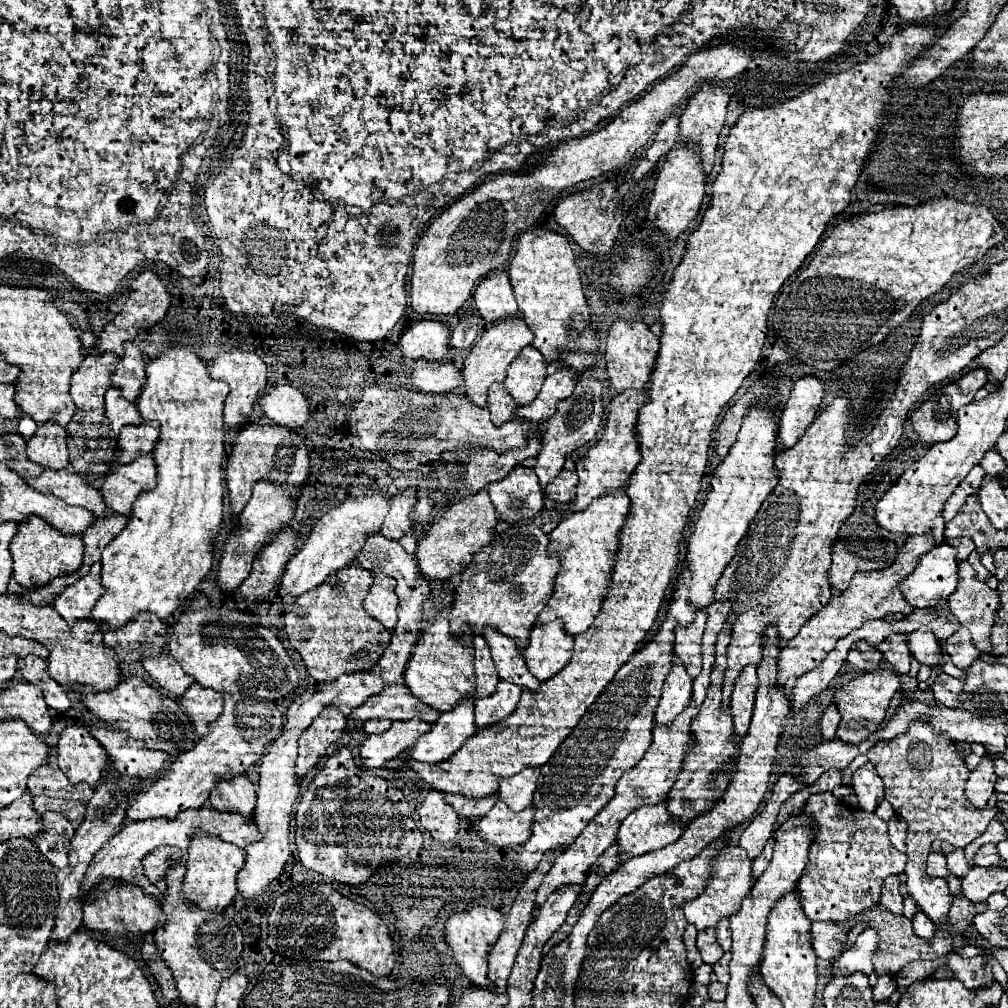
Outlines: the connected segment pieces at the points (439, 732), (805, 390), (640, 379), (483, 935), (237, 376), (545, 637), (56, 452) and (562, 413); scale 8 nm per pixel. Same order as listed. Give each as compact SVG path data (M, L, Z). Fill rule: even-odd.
M467 695L467 697L461 697L451 711L441 713L439 721L431 727L431 731L427 731L415 741L415 747L411 747L411 751L405 751L403 755L399 755L399 759L387 763L387 767L399 769L405 763L407 755L415 757L417 761L425 761L425 763L445 761L475 731L477 731L475 699Z
M805 375L795 383L779 421L779 439L783 443L783 449L789 449L799 441L809 423L815 419L821 399L823 385L817 377Z
M617 319L605 337L605 367L607 367L607 375L609 381L615 385L617 391L623 391L627 387L637 387L641 389L647 379L649 373L653 371L655 359L659 353L659 339L651 333L651 329L643 323L637 321L627 321L627 319Z
M473 907L465 913L453 915L445 925L445 939L457 959L457 963L463 967L463 973L479 987L491 989L493 981L487 977L487 959L491 953L491 947L499 939L505 925L505 915L499 909L493 907Z
M233 349L233 351L221 353L213 361L209 361L207 365L209 365L209 375L213 379L223 379L231 387L231 391L229 391L229 395L225 399L225 409L223 409L225 423L229 427L243 423L243 419L247 419L249 413L253 411L255 399L265 391L265 385L267 385L267 365L263 363L263 359L259 355L255 355L251 351L241 351L241 349Z
M559 619L533 627L529 645L523 649L525 663L539 681L545 681L551 675L559 673L569 663L571 655L573 641Z
M47 421L27 439L27 457L49 469L63 469L69 463L65 439L65 429L53 421Z
M585 377L579 381L579 387L575 387L575 395L571 399L565 399L559 403L557 413L547 421L547 431L543 435L543 451L537 455L535 473L539 477L541 487L551 483L563 469L565 455L577 451L585 443L594 440L602 430L603 419L603 387L597 379Z

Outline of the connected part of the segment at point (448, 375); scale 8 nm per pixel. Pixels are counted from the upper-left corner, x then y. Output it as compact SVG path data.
M415 359L411 369L411 383L421 393L449 393L461 385L461 371L453 363L435 363Z

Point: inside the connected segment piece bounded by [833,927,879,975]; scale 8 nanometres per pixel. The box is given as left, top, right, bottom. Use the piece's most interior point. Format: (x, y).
(860, 957)

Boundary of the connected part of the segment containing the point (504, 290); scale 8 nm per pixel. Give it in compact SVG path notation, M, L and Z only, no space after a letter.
M505 271L487 275L475 289L475 305L485 321L499 321L519 313L517 301Z

